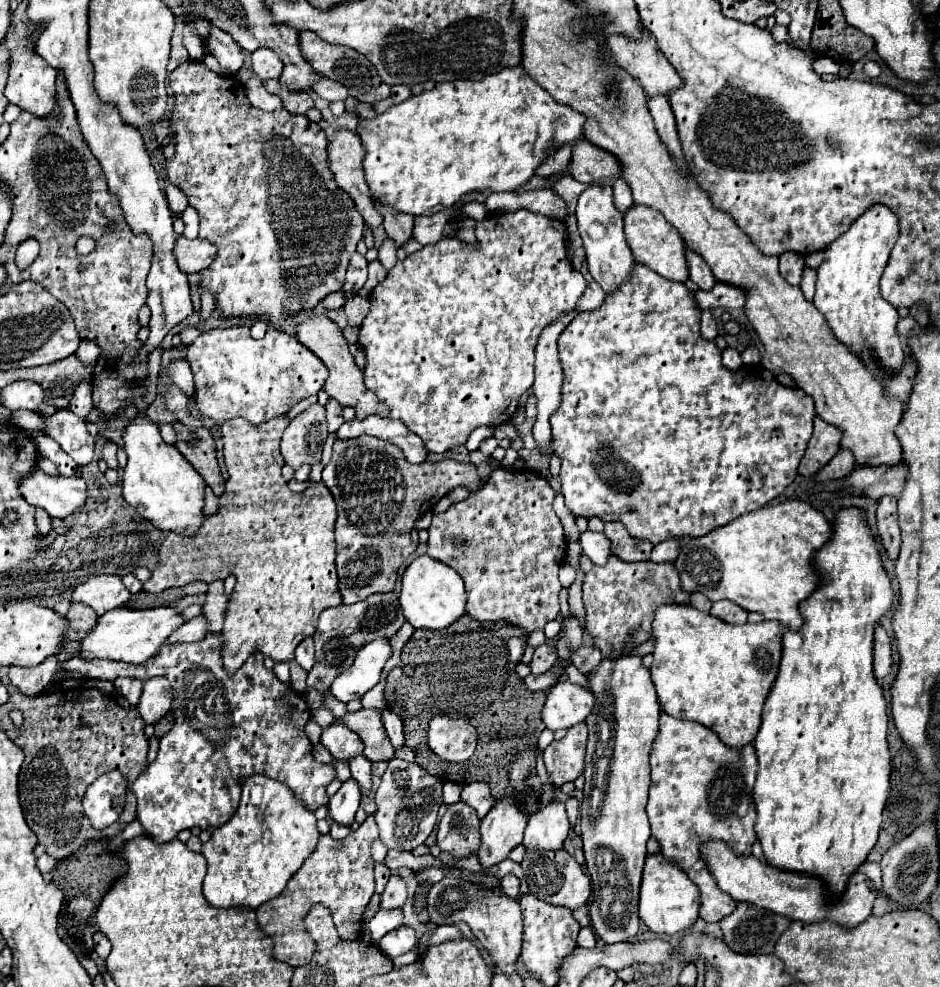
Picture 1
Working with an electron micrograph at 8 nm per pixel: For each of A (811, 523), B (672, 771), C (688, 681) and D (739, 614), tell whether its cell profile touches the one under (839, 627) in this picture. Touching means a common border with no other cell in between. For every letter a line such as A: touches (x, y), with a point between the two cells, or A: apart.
A: touches (817, 582)
B: touches (752, 791)
C: touches (771, 685)
D: apart

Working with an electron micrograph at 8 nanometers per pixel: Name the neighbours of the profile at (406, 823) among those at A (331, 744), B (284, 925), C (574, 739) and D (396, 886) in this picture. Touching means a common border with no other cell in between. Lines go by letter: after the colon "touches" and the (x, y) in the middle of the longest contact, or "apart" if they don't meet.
A: apart
B: touches (376, 825)
C: apart
D: apart

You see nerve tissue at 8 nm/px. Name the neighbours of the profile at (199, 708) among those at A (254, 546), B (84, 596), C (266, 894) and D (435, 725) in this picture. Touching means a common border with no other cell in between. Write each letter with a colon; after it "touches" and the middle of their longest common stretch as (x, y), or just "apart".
A: touches (244, 660)
B: apart
C: touches (268, 777)
D: apart

